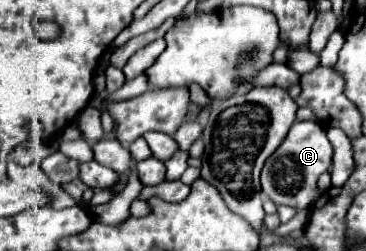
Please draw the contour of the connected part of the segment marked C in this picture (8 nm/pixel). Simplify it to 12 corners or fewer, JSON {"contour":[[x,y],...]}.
{"contour":[[295,122],[261,172],[279,206],[309,208],[333,146],[317,122]]}

